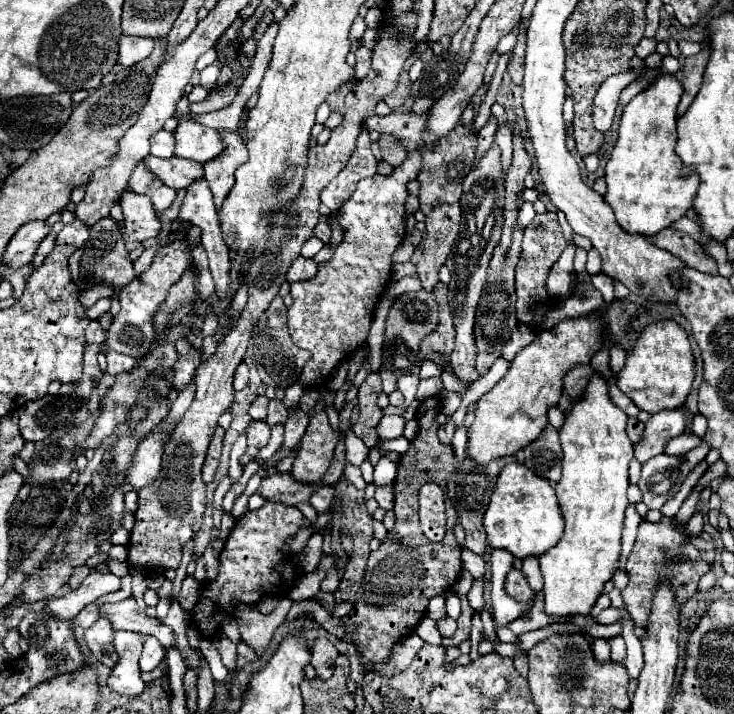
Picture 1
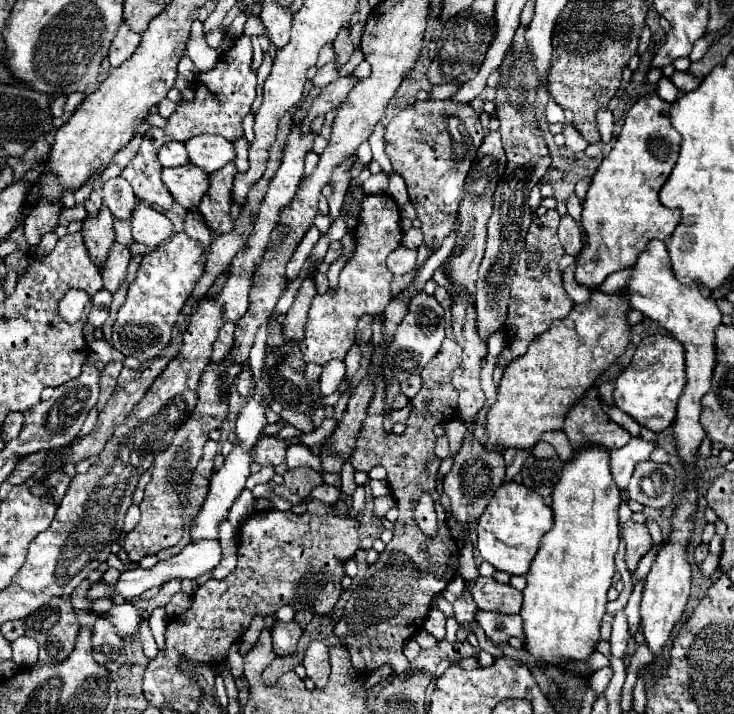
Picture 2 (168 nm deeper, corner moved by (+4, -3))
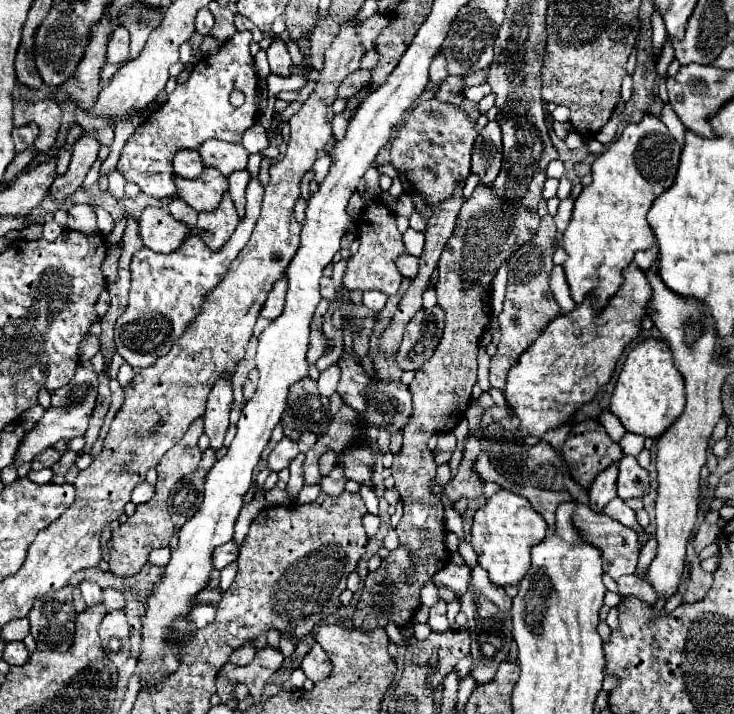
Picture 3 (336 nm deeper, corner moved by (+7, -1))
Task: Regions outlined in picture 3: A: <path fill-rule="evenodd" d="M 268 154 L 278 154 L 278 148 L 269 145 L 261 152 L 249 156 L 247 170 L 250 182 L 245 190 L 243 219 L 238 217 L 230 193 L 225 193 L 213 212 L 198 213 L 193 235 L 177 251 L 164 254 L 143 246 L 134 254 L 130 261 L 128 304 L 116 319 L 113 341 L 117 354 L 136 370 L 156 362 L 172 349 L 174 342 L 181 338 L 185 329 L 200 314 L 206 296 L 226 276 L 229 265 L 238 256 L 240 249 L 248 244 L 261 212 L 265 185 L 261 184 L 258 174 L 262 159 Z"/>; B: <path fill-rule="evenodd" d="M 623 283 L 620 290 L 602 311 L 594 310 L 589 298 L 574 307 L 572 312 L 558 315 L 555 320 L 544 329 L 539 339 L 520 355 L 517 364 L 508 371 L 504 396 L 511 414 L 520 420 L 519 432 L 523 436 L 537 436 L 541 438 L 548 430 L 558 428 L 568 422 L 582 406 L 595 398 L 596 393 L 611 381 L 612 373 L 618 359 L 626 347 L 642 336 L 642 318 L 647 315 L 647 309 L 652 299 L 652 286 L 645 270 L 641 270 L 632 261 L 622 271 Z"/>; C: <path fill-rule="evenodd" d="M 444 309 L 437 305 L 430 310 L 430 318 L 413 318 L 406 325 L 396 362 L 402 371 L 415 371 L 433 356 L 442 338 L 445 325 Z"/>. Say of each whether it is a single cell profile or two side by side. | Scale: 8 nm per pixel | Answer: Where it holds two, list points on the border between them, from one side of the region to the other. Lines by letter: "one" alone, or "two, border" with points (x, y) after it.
A: two, border (240, 218), (227, 241), (215, 251), (197, 235), (193, 235)
B: one
C: one

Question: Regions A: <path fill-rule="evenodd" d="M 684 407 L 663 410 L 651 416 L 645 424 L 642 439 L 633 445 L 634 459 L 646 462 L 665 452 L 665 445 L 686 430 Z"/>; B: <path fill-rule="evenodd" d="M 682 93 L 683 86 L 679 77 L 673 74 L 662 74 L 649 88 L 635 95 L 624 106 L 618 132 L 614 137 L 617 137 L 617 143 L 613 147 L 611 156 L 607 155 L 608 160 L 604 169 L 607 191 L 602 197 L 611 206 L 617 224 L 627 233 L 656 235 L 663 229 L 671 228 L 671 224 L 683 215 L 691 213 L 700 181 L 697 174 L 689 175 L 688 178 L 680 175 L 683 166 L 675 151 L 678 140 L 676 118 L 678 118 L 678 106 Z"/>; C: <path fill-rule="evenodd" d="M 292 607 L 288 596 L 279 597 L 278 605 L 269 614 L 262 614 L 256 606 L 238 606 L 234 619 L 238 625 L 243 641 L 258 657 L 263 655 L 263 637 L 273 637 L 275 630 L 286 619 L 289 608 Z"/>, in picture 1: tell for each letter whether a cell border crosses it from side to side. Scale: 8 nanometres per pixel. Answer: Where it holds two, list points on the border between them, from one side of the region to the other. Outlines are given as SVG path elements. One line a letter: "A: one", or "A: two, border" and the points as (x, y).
A: one
B: one
C: one

